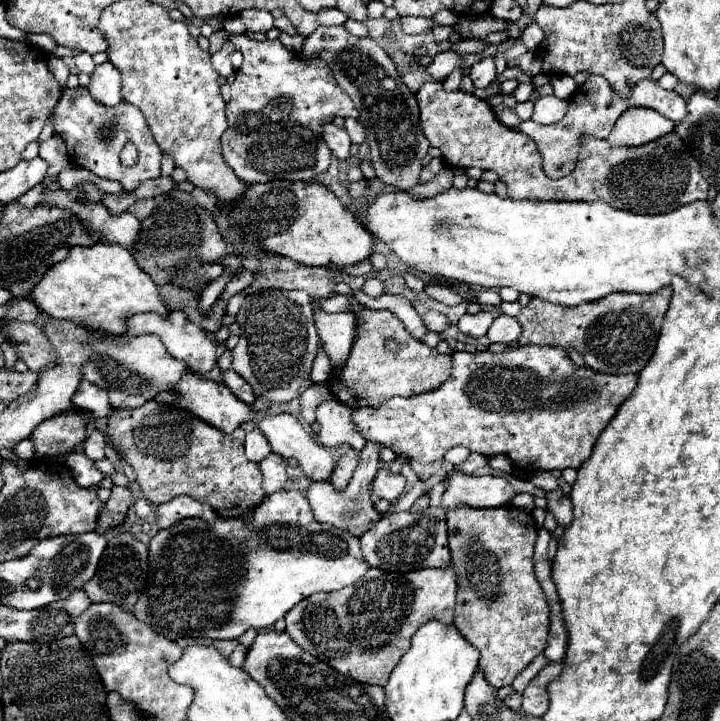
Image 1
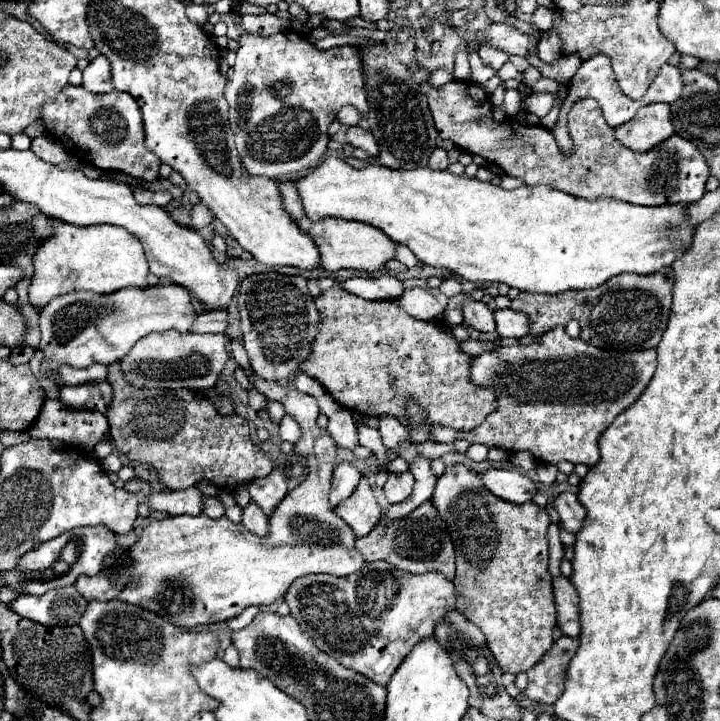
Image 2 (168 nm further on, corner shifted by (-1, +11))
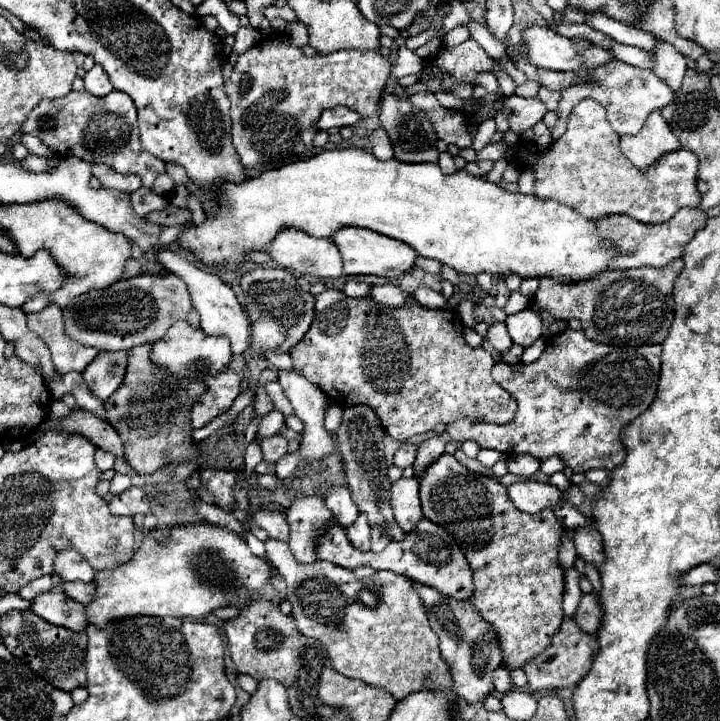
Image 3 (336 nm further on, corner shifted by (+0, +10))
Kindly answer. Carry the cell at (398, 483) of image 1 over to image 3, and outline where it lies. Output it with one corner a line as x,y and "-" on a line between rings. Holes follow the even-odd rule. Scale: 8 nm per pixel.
398,479
392,485
392,501
396,523
404,531
414,531
418,519
422,517
420,497
418,497
418,481
412,479

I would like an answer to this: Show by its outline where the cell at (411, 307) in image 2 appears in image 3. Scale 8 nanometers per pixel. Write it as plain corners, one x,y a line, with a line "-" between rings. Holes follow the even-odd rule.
380,285
380,287
372,287
370,297
386,307
400,307
400,305
410,305
414,301
414,295
408,291
402,291
398,285

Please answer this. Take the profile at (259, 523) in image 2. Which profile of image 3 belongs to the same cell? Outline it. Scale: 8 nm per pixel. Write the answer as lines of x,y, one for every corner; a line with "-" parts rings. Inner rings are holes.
266,539
266,553
270,561
276,561
278,573
286,579
286,599
292,603
292,617
296,619
296,627
306,637
318,639
332,659
332,665
338,673
360,679
368,685
382,687
392,693
394,699
402,699
408,693
430,685
452,689
454,681
448,671
448,665
440,657
438,637
428,625
428,615
420,595
414,589
414,581
396,575
392,571
376,571
368,579
356,579
350,569
338,567
330,561
320,561
316,565
300,565
294,561
288,543

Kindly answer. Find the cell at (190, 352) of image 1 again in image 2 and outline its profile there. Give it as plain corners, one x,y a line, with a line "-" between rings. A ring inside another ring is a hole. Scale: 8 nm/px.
157,284
157,286
145,286
145,288
129,286
111,294
71,292
71,294
55,296
39,316
39,324
41,324
39,350
43,352
41,368
49,380
55,380
55,376
51,376
51,368
57,370
61,364
71,364
75,368
85,368
93,362
113,364
123,356
127,356
137,340
141,340
151,332
167,332
171,328
179,332
189,332
193,316
195,316
195,308
191,304
191,296
183,286
177,286
177,284

